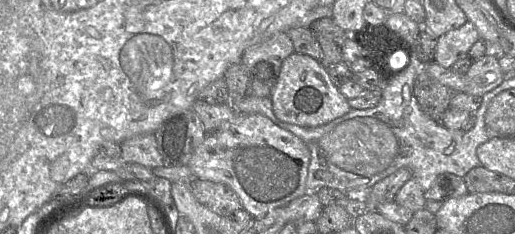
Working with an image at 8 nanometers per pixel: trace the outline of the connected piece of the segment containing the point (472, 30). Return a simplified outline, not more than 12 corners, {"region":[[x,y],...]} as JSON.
{"region":[[470,21],[437,38],[435,62],[451,68],[479,38]]}

